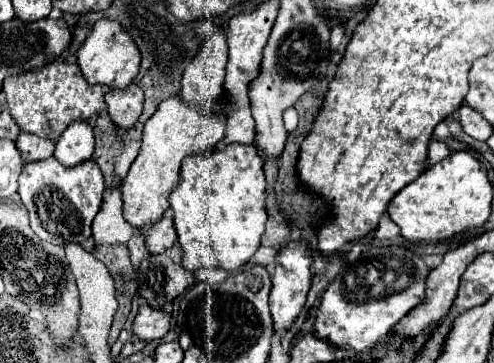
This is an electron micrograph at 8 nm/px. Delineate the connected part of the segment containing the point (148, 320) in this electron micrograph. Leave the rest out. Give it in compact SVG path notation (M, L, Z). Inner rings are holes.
M141 305L139 313L133 321L133 333L139 335L143 341L161 339L169 331L171 315L163 309L153 309L149 305Z

